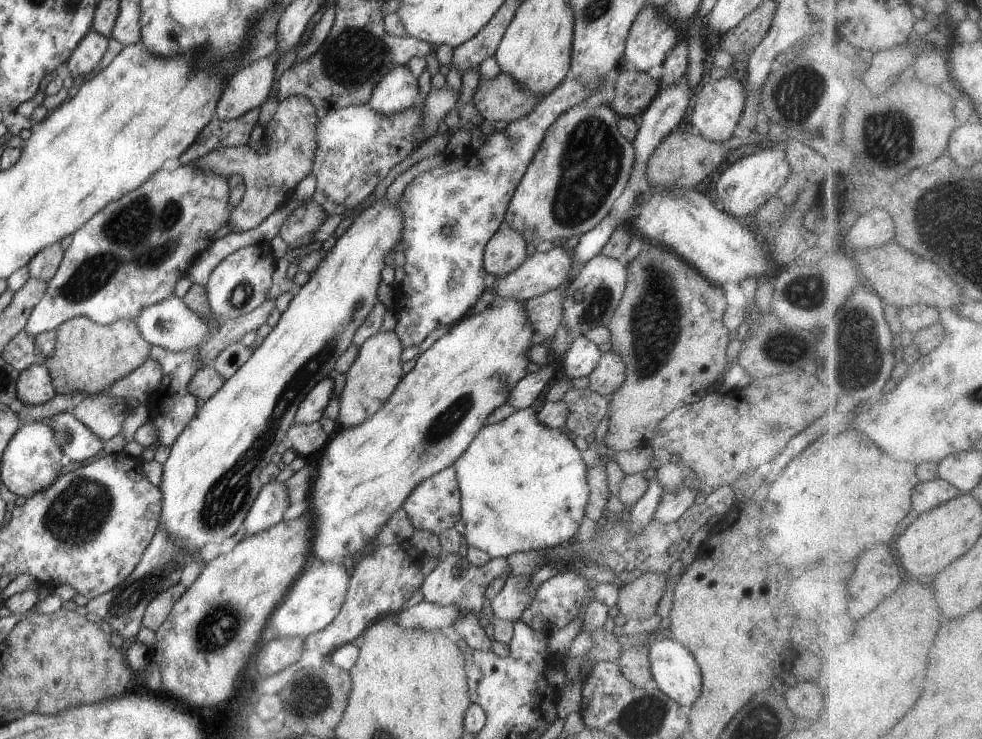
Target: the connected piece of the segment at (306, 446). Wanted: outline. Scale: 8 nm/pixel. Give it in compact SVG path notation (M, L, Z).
M320 421L309 424L294 422L286 432L285 438L292 444L292 449L298 457L314 454L320 448L324 448L330 440L330 437L324 433Z

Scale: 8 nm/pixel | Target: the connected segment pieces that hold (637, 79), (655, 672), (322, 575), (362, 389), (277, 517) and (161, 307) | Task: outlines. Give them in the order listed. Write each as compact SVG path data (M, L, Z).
M631 67L618 71L615 81L616 96L610 106L621 118L638 118L659 94L659 80Z
M657 634L648 639L647 642L650 642L648 662L650 662L650 672L654 682L656 682L656 688L674 700L680 707L691 708L702 691L702 676L694 656L673 638L666 639Z
M310 563L294 580L292 588L286 592L286 596L270 616L268 624L277 632L275 639L305 638L326 629L326 626L340 613L350 578L350 572L342 564Z
M379 331L368 338L360 347L360 352L350 370L346 372L346 384L339 398L337 424L339 428L353 427L364 423L382 409L402 380L402 344L393 331Z
M275 479L260 488L242 524L247 530L247 535L260 534L282 522L290 502L286 490L288 488L284 486L284 482Z
M174 295L159 304L144 308L134 322L151 346L160 346L170 350L170 352L188 350L188 348L196 348L198 350L202 342L205 342L214 334L210 330L211 326L206 319L186 307L183 298L178 298Z

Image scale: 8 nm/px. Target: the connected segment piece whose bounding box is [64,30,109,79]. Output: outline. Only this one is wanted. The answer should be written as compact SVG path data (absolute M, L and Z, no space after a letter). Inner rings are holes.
M92 31L76 46L64 68L72 79L91 77L107 50L109 40Z

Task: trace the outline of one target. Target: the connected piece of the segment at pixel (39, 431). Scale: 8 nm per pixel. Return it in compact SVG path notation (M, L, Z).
M36 421L34 424L21 424L20 430L16 430L14 438L6 446L4 461L1 464L1 481L6 487L19 496L27 499L46 490L58 480L62 472L62 450L56 442L54 430L44 422Z

